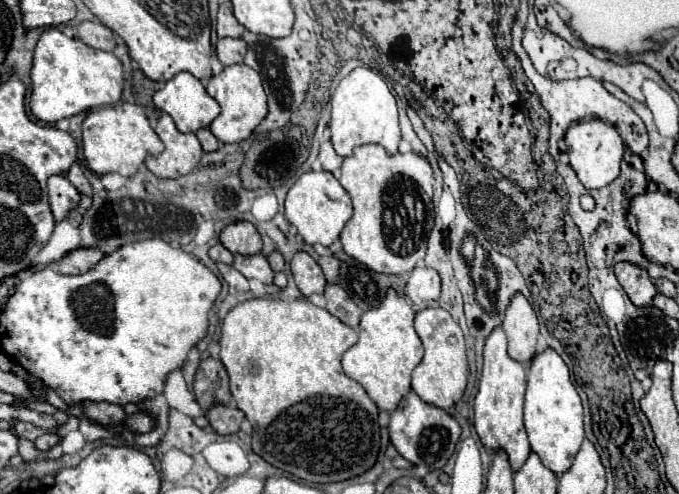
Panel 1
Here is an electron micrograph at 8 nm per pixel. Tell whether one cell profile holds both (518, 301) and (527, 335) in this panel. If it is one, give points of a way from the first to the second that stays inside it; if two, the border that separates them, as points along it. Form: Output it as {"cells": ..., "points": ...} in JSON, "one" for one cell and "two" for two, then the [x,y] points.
{"cells":"one","points":[[520,321]]}

